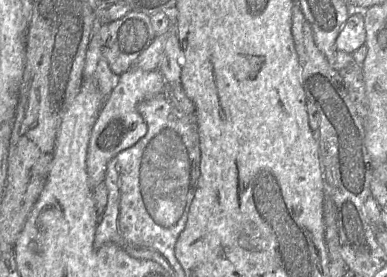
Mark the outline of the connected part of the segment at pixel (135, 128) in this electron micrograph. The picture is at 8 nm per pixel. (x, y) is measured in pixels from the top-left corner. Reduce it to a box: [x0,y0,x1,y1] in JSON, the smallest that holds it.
[86,68,166,189]

